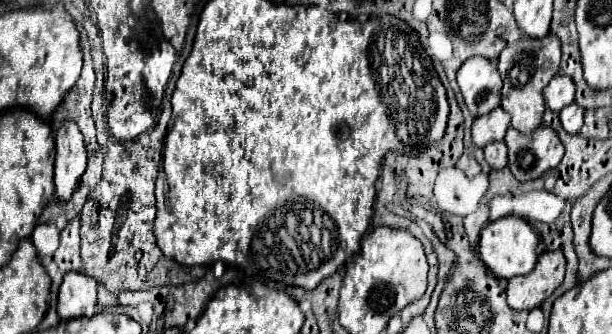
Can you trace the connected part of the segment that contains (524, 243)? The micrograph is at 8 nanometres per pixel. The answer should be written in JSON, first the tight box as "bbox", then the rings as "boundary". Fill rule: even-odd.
{"bbox":[479,216,539,278],"boundary":[[[505,216],[495,222],[489,222],[483,228],[481,240],[479,240],[479,254],[481,254],[481,260],[487,266],[487,270],[493,272],[497,278],[513,278],[513,276],[521,276],[521,274],[529,274],[535,268],[537,244],[539,244],[537,234],[523,218]]]}

